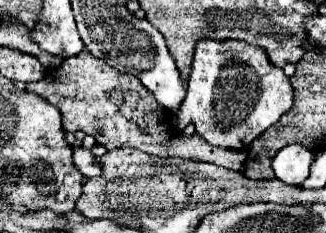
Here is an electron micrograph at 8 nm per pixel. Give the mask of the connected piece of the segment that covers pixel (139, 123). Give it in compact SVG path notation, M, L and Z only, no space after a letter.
M83 49L75 57L65 59L59 67L47 69L41 81L27 83L27 91L37 93L61 111L65 131L83 131L85 135L93 135L95 141L107 151L113 151L117 147L133 147L159 157L205 161L235 171L239 171L245 163L243 151L211 147L199 135L181 137L181 133L175 131L171 123L173 115L163 113L163 109L155 105L151 93L147 93L147 89L143 89L143 85L135 77L111 69L105 61L91 57L87 49Z

